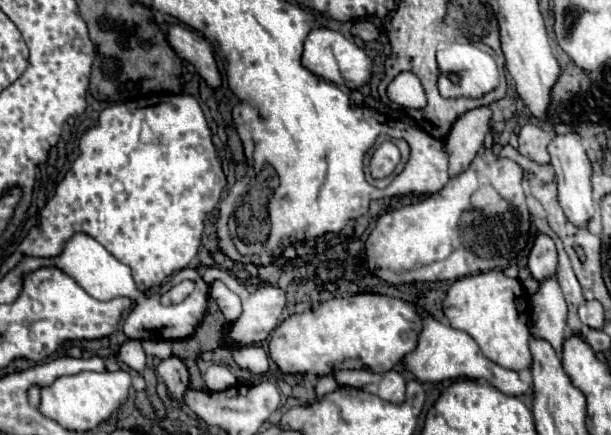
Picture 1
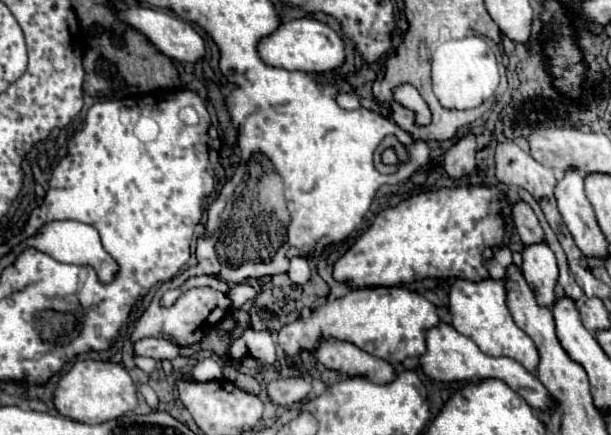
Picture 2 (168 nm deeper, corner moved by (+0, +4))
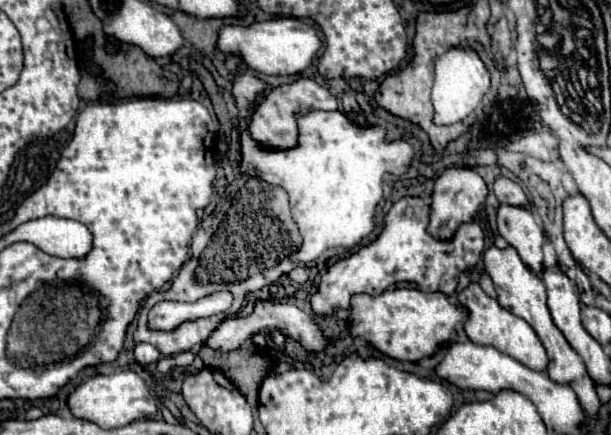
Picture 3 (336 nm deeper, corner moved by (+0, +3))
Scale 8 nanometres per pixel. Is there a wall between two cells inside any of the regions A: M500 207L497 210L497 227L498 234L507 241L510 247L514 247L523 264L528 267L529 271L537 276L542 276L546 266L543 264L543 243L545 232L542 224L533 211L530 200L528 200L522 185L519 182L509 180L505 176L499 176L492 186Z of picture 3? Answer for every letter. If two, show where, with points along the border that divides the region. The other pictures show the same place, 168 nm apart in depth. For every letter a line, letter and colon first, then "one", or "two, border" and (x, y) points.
A: two, border (501, 204), (516, 206), (531, 207)

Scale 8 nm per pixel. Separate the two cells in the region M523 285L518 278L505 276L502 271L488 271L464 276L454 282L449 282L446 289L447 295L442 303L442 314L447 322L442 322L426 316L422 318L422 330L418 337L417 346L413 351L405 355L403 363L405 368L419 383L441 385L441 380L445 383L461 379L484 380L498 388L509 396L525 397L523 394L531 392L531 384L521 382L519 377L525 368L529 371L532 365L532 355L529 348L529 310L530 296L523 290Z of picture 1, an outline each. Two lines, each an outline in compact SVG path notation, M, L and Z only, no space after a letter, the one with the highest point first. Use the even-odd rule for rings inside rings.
M488 271L472 274L472 276L464 276L454 282L449 282L446 289L447 295L442 303L442 314L447 319L447 324L456 330L467 332L475 342L479 345L481 352L486 358L495 362L498 366L503 366L508 370L523 373L525 368L529 371L532 365L532 355L529 348L530 332L529 332L529 310L530 296L523 290L523 285L518 278L505 276L502 271Z
M432 316L422 318L422 330L418 337L417 346L408 355L405 355L402 362L419 383L441 385L439 383L441 380L447 380L445 383L449 383L459 378L474 378L475 380L489 382L494 388L498 388L509 396L523 398L525 392L527 394L531 392L531 384L521 382L519 372L498 366L486 358L477 342L467 332L456 330L447 322L436 320Z

